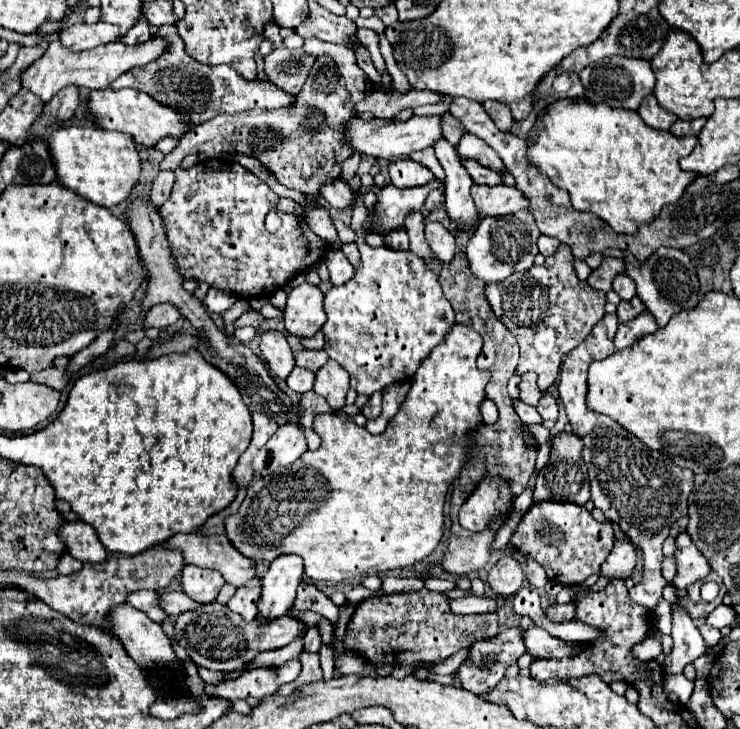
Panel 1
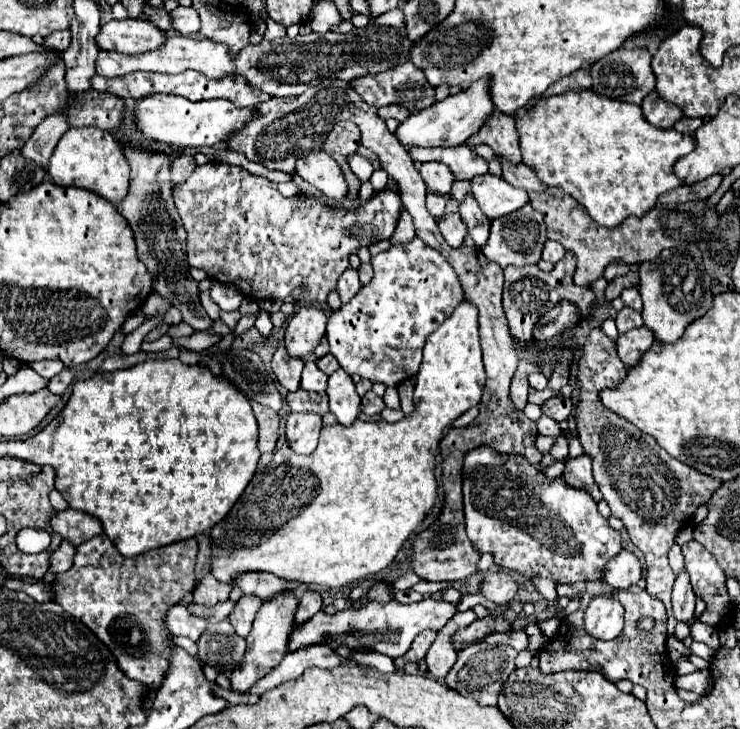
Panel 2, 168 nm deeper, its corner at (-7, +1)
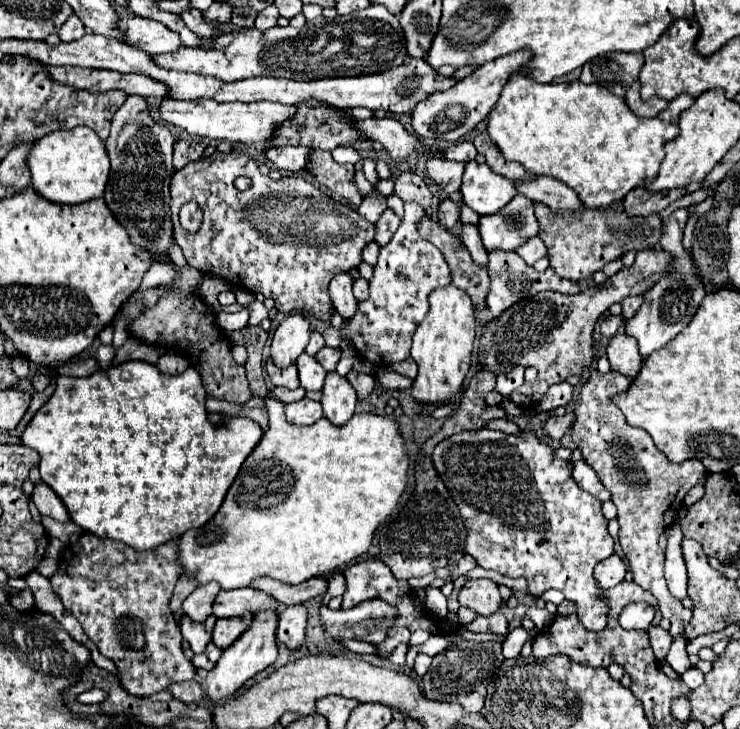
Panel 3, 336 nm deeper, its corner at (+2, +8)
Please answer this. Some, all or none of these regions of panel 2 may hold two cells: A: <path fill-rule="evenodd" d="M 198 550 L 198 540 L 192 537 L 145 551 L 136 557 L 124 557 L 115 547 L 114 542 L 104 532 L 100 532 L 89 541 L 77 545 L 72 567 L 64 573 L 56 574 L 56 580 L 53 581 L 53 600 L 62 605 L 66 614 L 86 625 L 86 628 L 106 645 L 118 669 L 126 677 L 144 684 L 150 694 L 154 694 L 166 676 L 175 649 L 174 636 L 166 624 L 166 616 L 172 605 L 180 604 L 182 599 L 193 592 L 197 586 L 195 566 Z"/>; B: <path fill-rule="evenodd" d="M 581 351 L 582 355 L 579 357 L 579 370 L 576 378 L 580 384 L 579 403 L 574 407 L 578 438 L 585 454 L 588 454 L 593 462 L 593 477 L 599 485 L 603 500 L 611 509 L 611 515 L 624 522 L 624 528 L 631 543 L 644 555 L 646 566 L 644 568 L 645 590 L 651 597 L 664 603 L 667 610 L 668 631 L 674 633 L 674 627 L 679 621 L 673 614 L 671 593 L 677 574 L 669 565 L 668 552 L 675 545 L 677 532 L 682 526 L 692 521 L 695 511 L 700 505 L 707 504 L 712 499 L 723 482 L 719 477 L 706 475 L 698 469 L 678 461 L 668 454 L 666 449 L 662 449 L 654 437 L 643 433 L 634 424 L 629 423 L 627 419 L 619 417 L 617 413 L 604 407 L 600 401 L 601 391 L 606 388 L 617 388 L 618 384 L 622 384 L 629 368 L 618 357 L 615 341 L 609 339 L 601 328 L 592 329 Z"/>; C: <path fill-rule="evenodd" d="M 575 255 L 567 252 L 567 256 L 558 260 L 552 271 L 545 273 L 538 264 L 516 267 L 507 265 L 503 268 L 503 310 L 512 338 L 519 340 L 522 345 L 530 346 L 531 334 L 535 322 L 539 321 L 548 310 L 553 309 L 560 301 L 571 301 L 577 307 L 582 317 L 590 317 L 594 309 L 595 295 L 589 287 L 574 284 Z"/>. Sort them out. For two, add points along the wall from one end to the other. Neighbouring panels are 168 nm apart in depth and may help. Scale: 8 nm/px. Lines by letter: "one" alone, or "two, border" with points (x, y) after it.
A: one
B: one
C: one

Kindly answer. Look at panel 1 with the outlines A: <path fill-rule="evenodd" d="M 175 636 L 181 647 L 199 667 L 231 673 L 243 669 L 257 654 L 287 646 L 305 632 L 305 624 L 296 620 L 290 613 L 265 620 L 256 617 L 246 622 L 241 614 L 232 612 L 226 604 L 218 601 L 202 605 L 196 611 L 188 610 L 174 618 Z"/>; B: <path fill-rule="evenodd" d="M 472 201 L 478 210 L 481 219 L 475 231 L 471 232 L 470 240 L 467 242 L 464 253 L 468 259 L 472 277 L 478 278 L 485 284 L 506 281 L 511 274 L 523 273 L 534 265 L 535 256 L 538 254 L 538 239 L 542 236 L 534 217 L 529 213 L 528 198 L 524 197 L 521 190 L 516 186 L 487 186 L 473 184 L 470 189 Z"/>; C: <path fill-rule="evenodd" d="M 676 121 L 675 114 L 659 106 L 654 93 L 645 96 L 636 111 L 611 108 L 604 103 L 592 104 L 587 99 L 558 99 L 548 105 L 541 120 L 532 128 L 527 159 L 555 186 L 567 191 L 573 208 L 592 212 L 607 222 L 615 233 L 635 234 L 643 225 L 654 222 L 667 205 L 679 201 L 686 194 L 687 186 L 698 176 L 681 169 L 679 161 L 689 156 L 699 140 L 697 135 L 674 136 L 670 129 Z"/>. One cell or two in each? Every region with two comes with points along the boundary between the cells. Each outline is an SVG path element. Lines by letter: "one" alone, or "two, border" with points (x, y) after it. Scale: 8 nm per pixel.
A: one
B: two, border (528, 209), (520, 209), (505, 215), (485, 215), (481, 217)
C: two, border (636, 110), (650, 127), (669, 131)

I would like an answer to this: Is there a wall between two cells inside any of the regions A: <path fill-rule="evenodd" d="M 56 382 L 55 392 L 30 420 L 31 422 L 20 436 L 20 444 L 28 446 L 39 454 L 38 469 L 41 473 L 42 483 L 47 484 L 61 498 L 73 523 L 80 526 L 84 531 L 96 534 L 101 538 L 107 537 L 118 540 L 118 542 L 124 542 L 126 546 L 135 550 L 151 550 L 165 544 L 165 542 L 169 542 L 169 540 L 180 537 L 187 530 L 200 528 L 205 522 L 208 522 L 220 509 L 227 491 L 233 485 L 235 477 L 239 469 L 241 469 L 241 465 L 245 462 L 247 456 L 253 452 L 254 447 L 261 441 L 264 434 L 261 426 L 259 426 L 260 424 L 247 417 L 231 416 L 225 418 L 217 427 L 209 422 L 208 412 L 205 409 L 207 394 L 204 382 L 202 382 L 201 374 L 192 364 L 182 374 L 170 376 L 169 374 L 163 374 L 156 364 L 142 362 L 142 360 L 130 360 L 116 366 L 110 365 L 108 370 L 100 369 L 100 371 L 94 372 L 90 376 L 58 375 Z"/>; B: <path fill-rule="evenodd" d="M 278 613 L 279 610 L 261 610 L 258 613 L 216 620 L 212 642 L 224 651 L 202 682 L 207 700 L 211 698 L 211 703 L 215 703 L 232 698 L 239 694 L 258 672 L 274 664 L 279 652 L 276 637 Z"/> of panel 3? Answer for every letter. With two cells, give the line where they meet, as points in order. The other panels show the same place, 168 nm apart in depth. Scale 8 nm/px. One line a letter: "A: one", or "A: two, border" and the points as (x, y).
A: one
B: two, border (253, 613), (248, 627), (224, 649)

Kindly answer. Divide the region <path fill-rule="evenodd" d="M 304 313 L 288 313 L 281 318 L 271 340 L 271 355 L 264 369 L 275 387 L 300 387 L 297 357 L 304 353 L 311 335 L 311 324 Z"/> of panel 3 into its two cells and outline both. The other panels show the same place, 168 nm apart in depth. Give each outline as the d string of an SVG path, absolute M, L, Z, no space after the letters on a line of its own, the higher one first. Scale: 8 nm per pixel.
M288 313L281 318L281 322L272 336L270 347L270 357L278 369L286 369L286 367L296 363L297 357L304 353L312 332L311 324L306 318L304 313Z
M270 357L264 363L264 369L275 387L284 387L290 390L301 388L296 363L286 367L286 369L278 369Z

